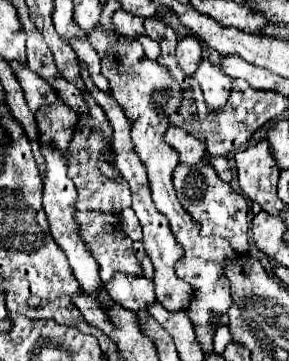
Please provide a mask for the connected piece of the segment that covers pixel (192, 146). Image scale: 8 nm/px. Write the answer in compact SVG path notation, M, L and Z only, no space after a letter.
M169 126L165 132L165 142L169 146L173 146L179 152L179 162L187 164L187 166L195 166L201 162L203 154L205 154L205 142L193 138L191 134L187 134L185 130L177 128L177 126Z

